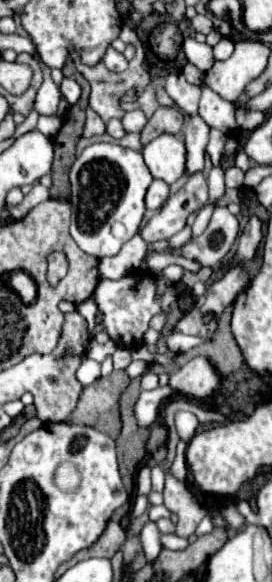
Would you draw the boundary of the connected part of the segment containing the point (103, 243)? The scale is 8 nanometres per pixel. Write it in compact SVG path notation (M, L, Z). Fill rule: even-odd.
M102 142L92 144L82 154L78 154L70 168L70 234L76 244L94 258L118 254L122 244L140 230L140 220L146 212L144 192L152 180L154 178L144 164L144 156L138 150Z

